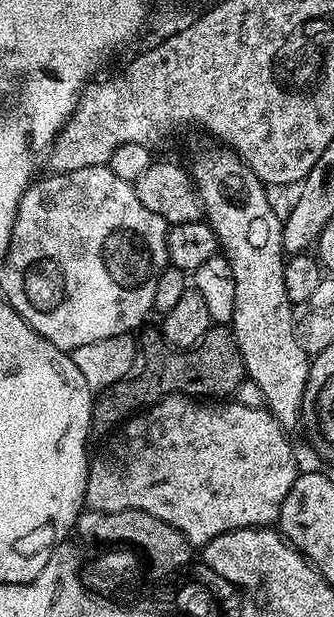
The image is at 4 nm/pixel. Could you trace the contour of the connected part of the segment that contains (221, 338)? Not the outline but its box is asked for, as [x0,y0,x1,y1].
[91,324,247,436]

